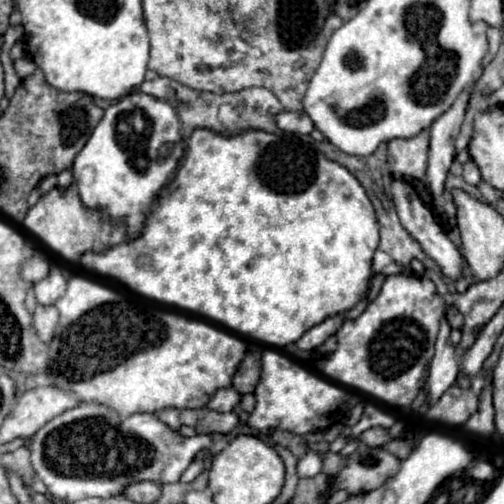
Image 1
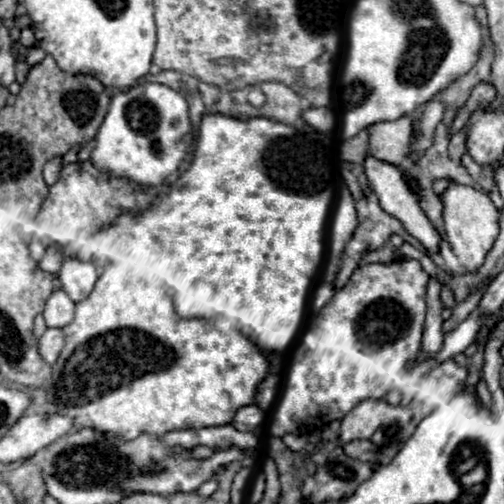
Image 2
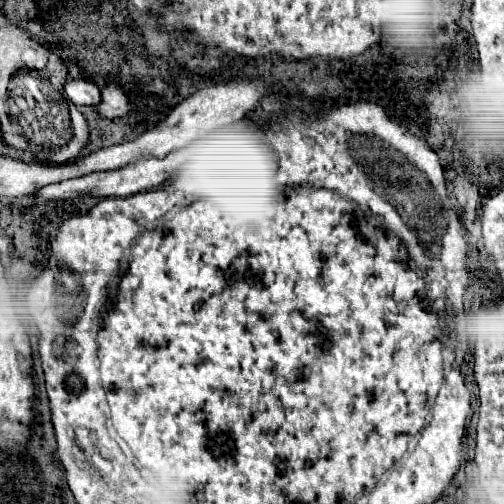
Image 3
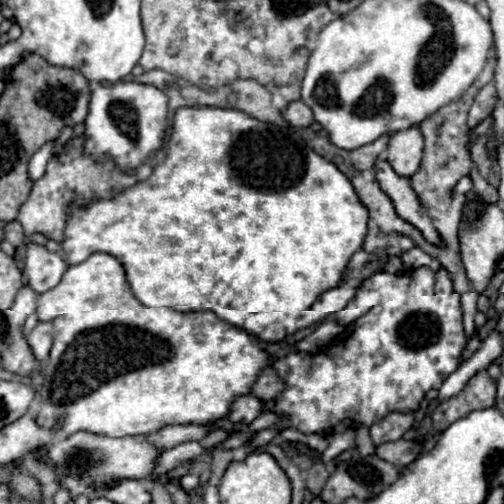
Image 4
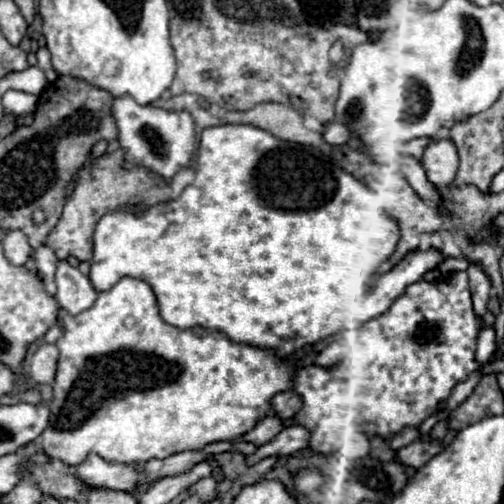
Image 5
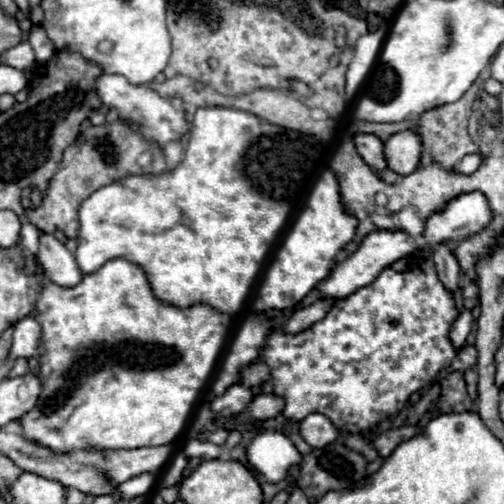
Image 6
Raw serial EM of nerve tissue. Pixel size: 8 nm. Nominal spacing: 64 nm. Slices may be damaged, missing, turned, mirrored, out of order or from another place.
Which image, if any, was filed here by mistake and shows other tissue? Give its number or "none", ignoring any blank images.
3

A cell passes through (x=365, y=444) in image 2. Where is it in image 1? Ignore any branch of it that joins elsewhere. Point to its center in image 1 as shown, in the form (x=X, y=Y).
(x=376, y=438)

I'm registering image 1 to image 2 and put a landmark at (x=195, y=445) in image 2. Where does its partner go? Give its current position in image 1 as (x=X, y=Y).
(x=178, y=428)

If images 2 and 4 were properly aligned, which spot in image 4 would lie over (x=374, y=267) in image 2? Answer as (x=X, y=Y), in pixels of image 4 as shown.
(x=385, y=274)

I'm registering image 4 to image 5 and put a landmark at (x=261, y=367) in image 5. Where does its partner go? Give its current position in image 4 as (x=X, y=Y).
(x=253, y=347)

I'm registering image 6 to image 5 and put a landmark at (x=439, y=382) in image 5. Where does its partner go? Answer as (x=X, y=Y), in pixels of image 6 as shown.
(x=407, y=373)

